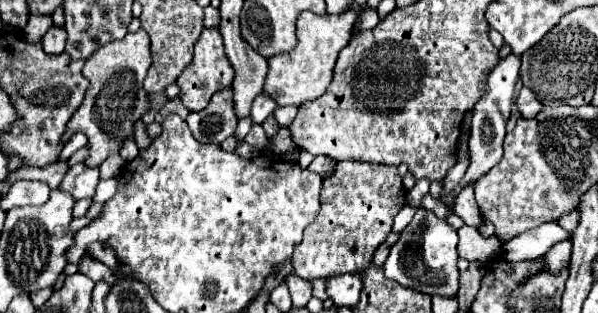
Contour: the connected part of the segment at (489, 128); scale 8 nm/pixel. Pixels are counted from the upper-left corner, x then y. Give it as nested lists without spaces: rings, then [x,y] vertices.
[[[509,54],[507,58],[499,60],[497,68],[489,74],[487,92],[477,102],[477,106],[473,110],[473,118],[471,118],[471,138],[469,138],[469,142],[471,142],[471,166],[467,168],[465,176],[461,178],[461,182],[457,184],[457,188],[451,194],[447,194],[447,196],[443,192],[439,194],[439,202],[451,206],[455,202],[457,194],[465,186],[477,182],[483,174],[487,174],[487,170],[491,170],[499,162],[501,144],[503,144],[503,138],[505,138],[505,124],[509,120],[509,112],[511,112],[511,104],[513,104],[513,96],[515,96],[515,82],[519,78],[519,64],[521,64],[521,60],[517,56],[513,56],[513,54]]]

